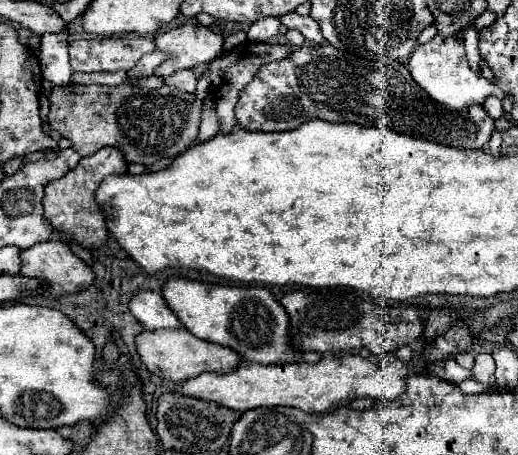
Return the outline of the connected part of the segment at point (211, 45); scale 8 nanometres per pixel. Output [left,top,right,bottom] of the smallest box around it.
[154,23,222,77]

